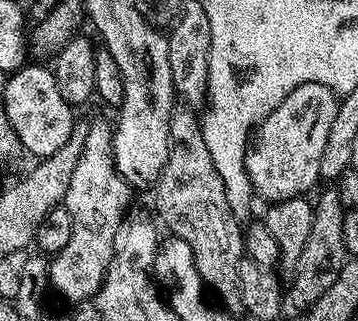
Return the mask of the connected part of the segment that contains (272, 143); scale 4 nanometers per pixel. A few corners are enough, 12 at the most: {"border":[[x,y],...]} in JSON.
{"border":[[297,85],[246,146],[266,203],[319,184],[339,98]]}

